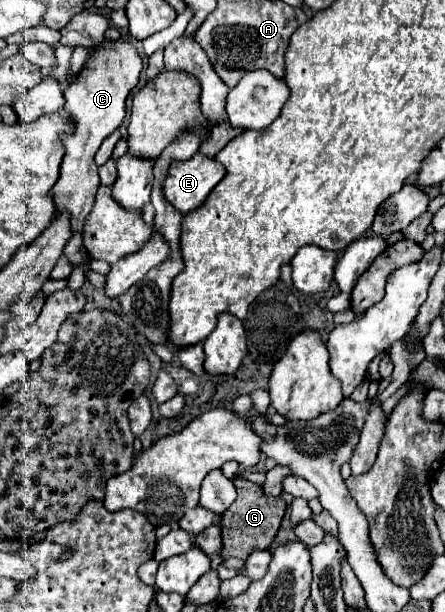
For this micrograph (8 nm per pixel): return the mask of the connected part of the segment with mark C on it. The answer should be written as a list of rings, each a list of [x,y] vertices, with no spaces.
[[[120,38],[120,40],[104,40],[92,52],[84,70],[76,76],[76,80],[64,90],[66,106],[64,110],[74,118],[74,134],[62,136],[66,146],[66,154],[60,166],[60,178],[52,188],[52,198],[56,210],[68,210],[72,214],[72,232],[82,232],[84,220],[92,210],[96,188],[100,186],[98,166],[94,164],[94,154],[104,142],[108,134],[120,128],[126,116],[126,98],[132,88],[138,84],[142,72],[142,58],[138,56],[136,48]]]

